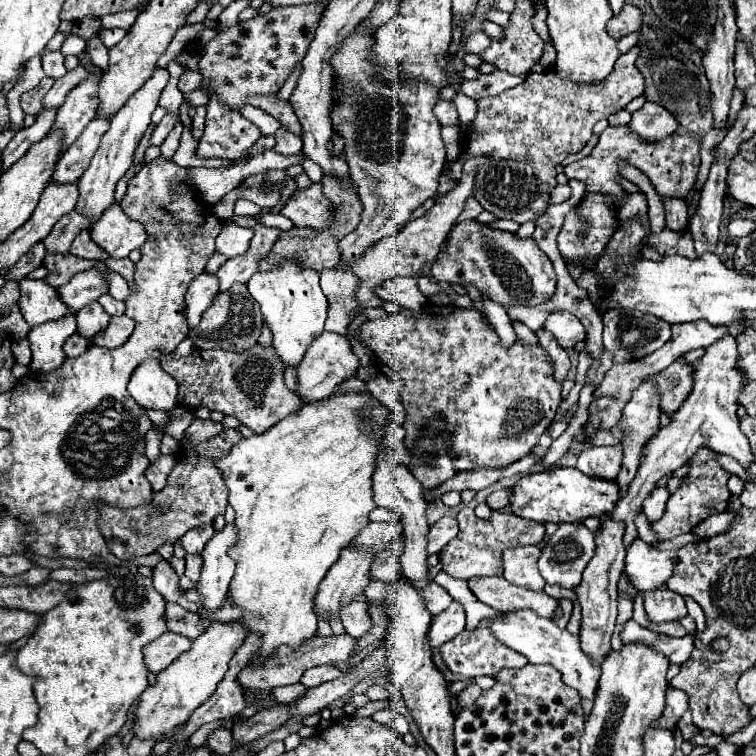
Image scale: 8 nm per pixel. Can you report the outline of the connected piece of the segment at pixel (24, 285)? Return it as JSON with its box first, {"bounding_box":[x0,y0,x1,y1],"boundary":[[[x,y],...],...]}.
{"bounding_box":[18,279,72,327],"boundary":[[[22,279],[18,287],[20,287],[18,307],[30,327],[64,317],[66,313],[72,313],[72,309],[62,307],[62,301],[56,295],[56,289],[50,287],[46,281]]]}

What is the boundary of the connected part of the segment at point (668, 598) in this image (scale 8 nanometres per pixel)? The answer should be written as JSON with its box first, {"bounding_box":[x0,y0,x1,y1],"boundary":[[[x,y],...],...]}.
{"bounding_box":[644,589,688,623],"boundary":[[[656,589],[654,593],[646,593],[644,607],[648,613],[648,619],[652,623],[664,623],[664,621],[678,621],[688,615],[686,603],[682,595],[666,589]]]}

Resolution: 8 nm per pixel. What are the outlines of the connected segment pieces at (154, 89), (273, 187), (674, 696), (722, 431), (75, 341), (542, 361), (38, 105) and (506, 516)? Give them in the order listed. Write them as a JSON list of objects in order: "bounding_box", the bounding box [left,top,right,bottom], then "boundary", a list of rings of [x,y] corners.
[{"bounding_box":[76,67,170,223],"boundary":[[[156,67],[152,77],[130,97],[130,101],[126,101],[122,105],[122,109],[112,119],[110,129],[104,133],[104,137],[100,141],[100,147],[98,147],[96,155],[92,157],[90,169],[86,169],[86,173],[82,175],[82,181],[78,181],[80,197],[78,197],[78,203],[76,203],[76,211],[82,213],[84,217],[88,217],[92,223],[96,223],[102,217],[102,213],[114,203],[114,187],[116,187],[118,179],[124,177],[124,173],[130,169],[134,149],[136,149],[138,141],[142,139],[142,133],[146,131],[148,123],[150,123],[150,115],[158,107],[160,93],[166,87],[168,79],[170,79],[168,71],[162,69],[162,67]]]},{"bounding_box":[228,171,286,209],"boundary":[[[270,171],[270,173],[258,175],[258,177],[248,177],[246,179],[248,189],[246,191],[232,191],[228,197],[232,197],[232,201],[236,201],[240,197],[250,199],[256,205],[260,205],[262,209],[274,207],[280,199],[280,189],[282,189],[284,179],[286,179],[286,171]]]},{"bounding_box":[658,687,688,731],"boundary":[[[670,687],[666,693],[666,709],[658,721],[658,729],[670,729],[672,731],[686,709],[688,709],[686,693]]]},{"bounding_box":[610,335,754,549],"boundary":[[[726,335],[726,337],[718,339],[714,345],[710,345],[706,349],[706,355],[694,363],[694,389],[692,389],[690,397],[686,399],[686,405],[682,405],[682,409],[678,409],[678,413],[674,413],[670,423],[658,431],[658,437],[648,441],[648,445],[642,449],[638,473],[636,473],[634,481],[630,483],[626,497],[622,497],[622,501],[618,501],[618,505],[610,513],[610,517],[614,521],[622,521],[626,525],[626,531],[624,531],[626,549],[638,537],[634,519],[642,513],[642,501],[652,493],[656,483],[666,473],[676,471],[684,463],[688,463],[690,457],[700,447],[708,447],[712,451],[726,453],[726,455],[734,457],[742,467],[748,467],[754,461],[748,439],[740,431],[738,415],[736,415],[738,389],[742,385],[742,375],[736,367],[738,365],[736,359],[738,359],[738,351],[736,351],[736,339],[732,335]]]},{"bounding_box":[64,333,88,357],"boundary":[[[74,333],[72,337],[68,337],[66,339],[66,343],[64,343],[64,353],[66,353],[66,357],[76,357],[76,355],[82,355],[86,349],[88,349],[88,341],[84,339],[84,337],[80,337],[78,333]]]},{"bounding_box":[360,305,560,471],"boundary":[[[432,305],[432,307],[424,307],[420,311],[402,309],[400,313],[386,315],[386,317],[376,319],[376,321],[366,321],[362,325],[360,339],[372,349],[375,360],[378,359],[379,370],[390,377],[396,393],[400,393],[400,397],[402,397],[402,403],[404,403],[404,409],[406,409],[406,423],[404,423],[404,427],[406,427],[406,439],[404,439],[406,447],[410,447],[410,437],[414,437],[414,429],[418,429],[418,425],[426,425],[426,421],[430,417],[434,417],[434,413],[440,413],[442,417],[446,417],[446,421],[450,421],[450,429],[454,433],[454,455],[456,455],[454,465],[456,465],[458,471],[470,471],[470,469],[476,469],[476,467],[506,467],[506,465],[518,461],[520,457],[528,455],[538,445],[538,439],[544,435],[546,427],[552,423],[552,419],[556,415],[556,409],[558,409],[558,403],[560,403],[560,383],[556,383],[554,377],[552,377],[552,361],[544,353],[544,349],[540,345],[528,347],[520,339],[510,349],[504,349],[498,341],[496,331],[488,329],[484,325],[480,311],[476,311],[474,307],[460,309],[460,307],[454,307],[454,305],[444,305],[444,307]]]},{"bounding_box":[22,77,54,115],"boundary":[[[44,77],[38,87],[26,91],[26,93],[22,95],[22,111],[24,111],[26,115],[38,115],[38,111],[42,109],[42,99],[44,99],[44,95],[48,93],[48,89],[50,89],[52,85],[54,85],[54,83],[50,81],[50,77]]]},{"bounding_box":[440,507,546,579],"boundary":[[[462,507],[456,515],[460,523],[460,533],[454,541],[450,541],[442,553],[440,563],[442,569],[458,579],[470,579],[476,575],[502,575],[502,551],[520,545],[538,545],[546,535],[544,523],[530,521],[510,513],[510,509],[492,511],[490,519],[478,519],[472,507]]]}]

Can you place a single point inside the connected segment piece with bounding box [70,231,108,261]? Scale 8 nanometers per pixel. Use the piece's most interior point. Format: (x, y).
(84, 247)

